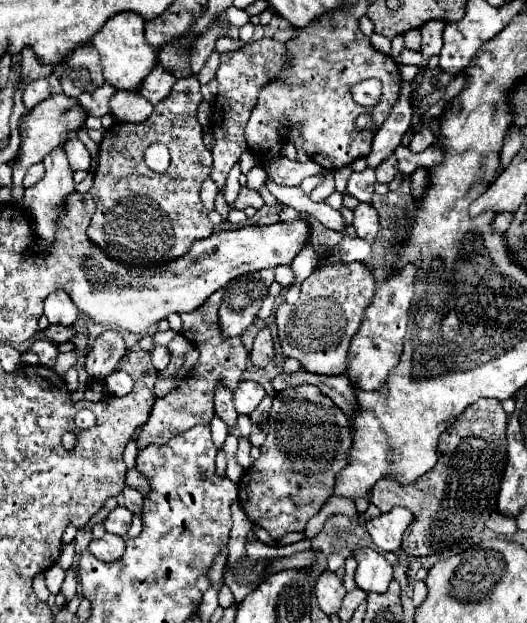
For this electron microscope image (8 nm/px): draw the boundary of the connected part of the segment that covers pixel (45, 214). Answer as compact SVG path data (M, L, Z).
M62 145L56 147L50 155L46 155L44 165L46 165L46 175L42 177L42 181L36 183L34 187L28 187L24 193L24 209L30 213L30 219L34 223L34 231L38 235L38 239L42 239L46 243L46 247L52 247L52 239L56 239L54 237L56 223L60 221L60 215L62 215L62 203L74 191L74 181L72 181L72 169L68 165Z

